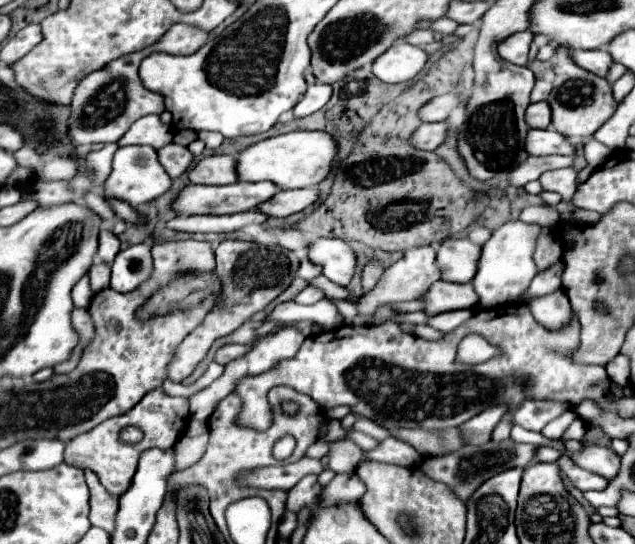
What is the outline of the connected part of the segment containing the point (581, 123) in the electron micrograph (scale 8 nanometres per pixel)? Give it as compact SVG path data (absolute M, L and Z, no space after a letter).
M559 48L555 56L555 80L553 90L547 98L551 106L551 130L567 136L567 138L591 138L617 110L617 102L611 94L611 84L605 78L589 74L579 66L573 66L567 52Z

